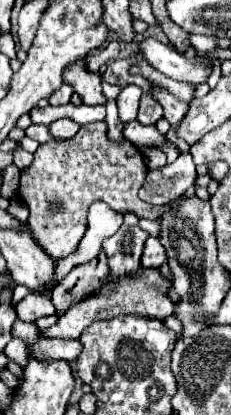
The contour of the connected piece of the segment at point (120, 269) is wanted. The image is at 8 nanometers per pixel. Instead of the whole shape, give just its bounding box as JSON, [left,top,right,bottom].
[104,224,148,276]

